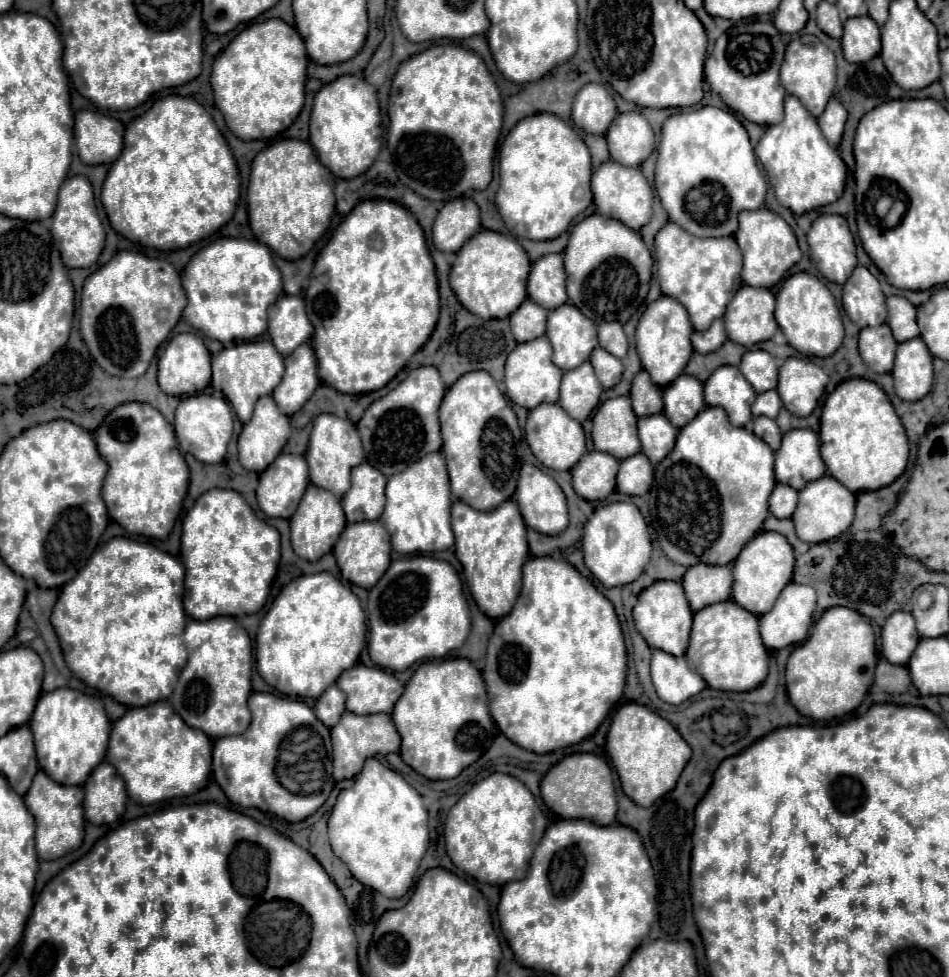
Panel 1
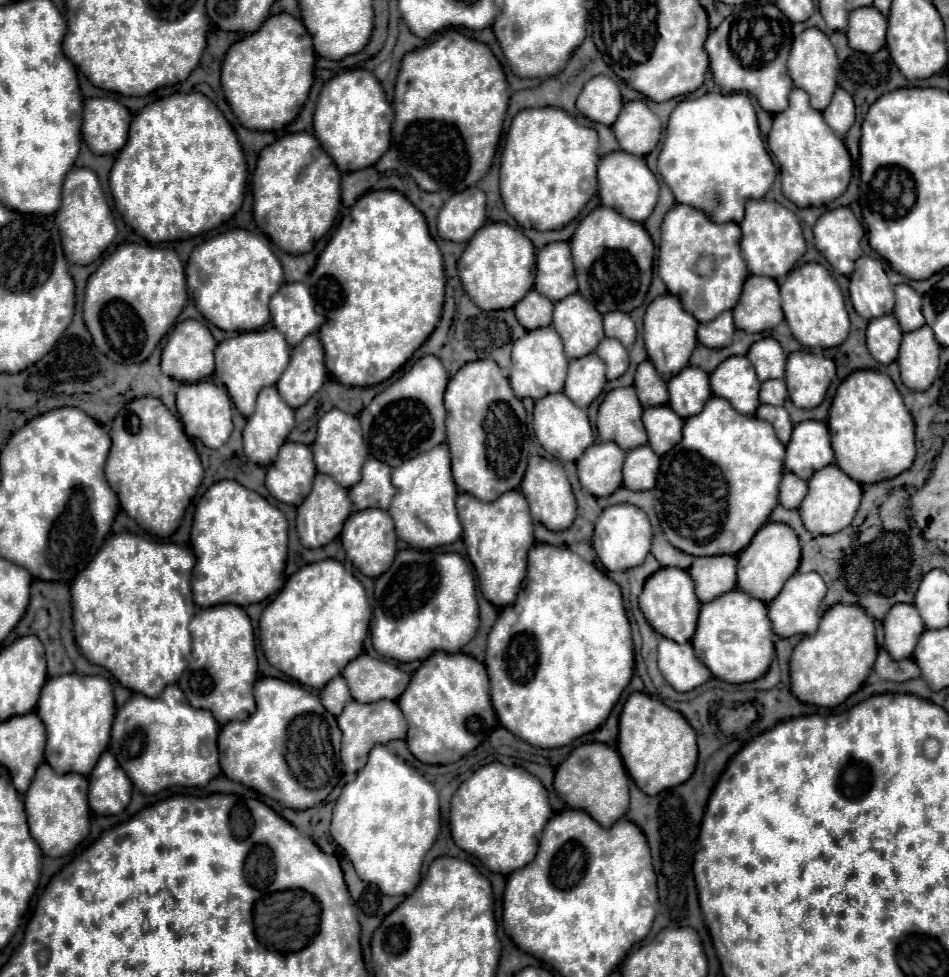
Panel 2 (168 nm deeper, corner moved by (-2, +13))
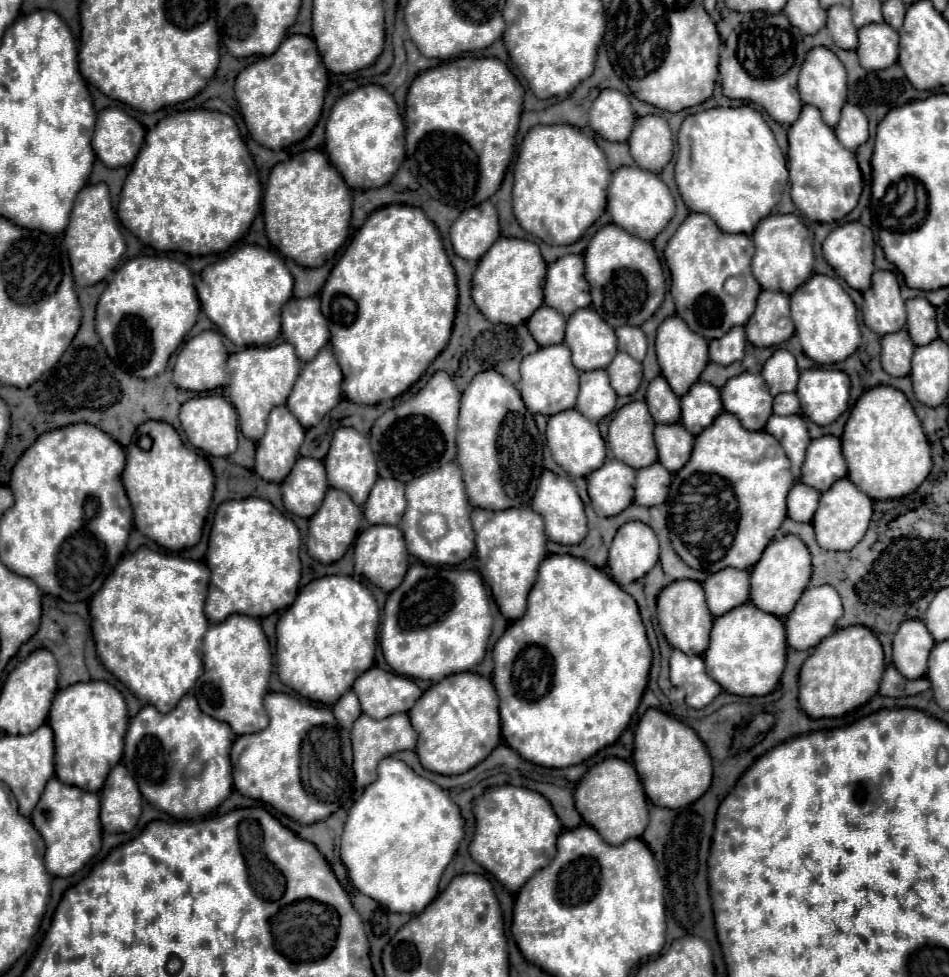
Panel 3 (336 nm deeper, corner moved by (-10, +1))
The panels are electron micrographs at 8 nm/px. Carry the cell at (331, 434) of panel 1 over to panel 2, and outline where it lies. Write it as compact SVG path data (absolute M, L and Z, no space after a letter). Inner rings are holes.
M337 408L329 410L317 424L317 438L311 444L317 472L329 474L335 482L339 482L343 488L351 488L361 480L361 468L367 460L367 446L363 442L361 424L355 416L349 416Z

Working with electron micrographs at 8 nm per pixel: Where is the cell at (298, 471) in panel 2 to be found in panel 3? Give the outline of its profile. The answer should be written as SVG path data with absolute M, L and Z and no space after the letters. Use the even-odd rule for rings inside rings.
M299 458L287 480L281 484L283 504L291 514L311 518L317 512L327 488L329 484L323 462L315 458Z

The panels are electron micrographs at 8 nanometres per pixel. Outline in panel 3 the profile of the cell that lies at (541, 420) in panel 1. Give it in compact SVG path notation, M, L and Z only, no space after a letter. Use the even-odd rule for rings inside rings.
M575 408L553 414L547 422L545 436L547 436L547 448L551 450L553 460L571 476L589 476L595 468L599 468L605 462L605 442L599 434L597 424L587 420Z

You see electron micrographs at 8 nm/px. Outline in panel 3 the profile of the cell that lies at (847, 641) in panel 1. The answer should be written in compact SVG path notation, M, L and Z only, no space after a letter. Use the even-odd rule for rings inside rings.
M847 626L815 648L799 674L799 706L811 718L837 718L863 706L877 690L885 670L883 648L867 626Z

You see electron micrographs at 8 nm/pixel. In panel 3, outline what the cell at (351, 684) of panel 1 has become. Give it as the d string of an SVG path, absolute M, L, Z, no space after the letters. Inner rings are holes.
M377 666L369 668L355 680L353 692L359 696L361 710L375 720L397 712L409 712L421 696L415 682L393 672L385 672Z

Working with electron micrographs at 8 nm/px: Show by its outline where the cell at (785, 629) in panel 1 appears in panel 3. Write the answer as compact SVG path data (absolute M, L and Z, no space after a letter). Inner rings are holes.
M809 586L793 612L785 618L787 644L795 650L809 650L823 638L833 634L835 622L841 618L843 608L839 594L831 586Z

